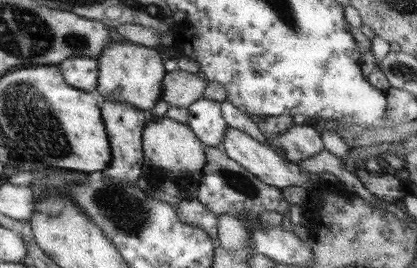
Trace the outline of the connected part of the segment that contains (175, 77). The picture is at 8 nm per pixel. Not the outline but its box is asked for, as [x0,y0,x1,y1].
[162,70,207,108]

